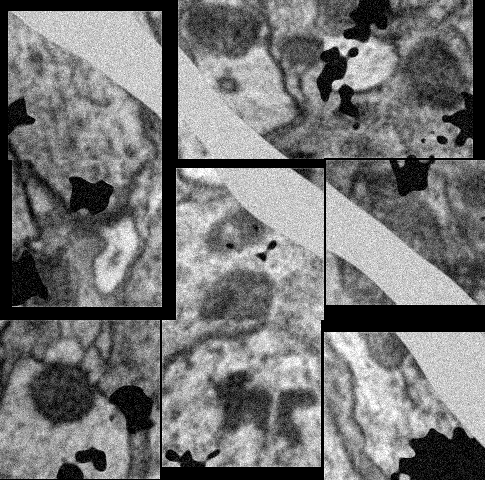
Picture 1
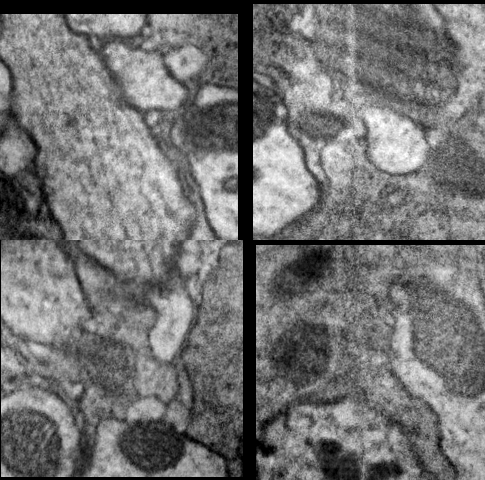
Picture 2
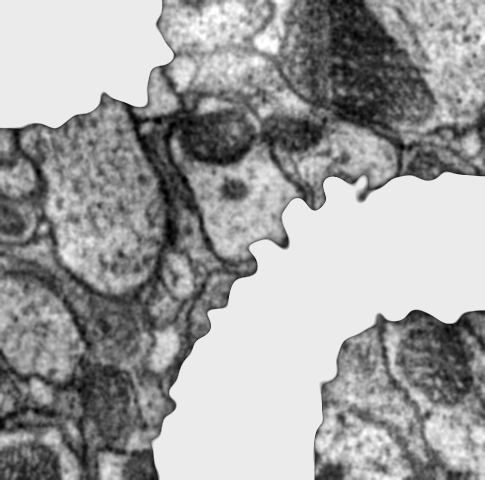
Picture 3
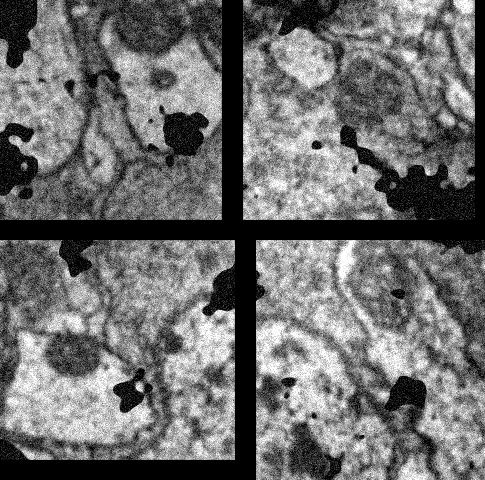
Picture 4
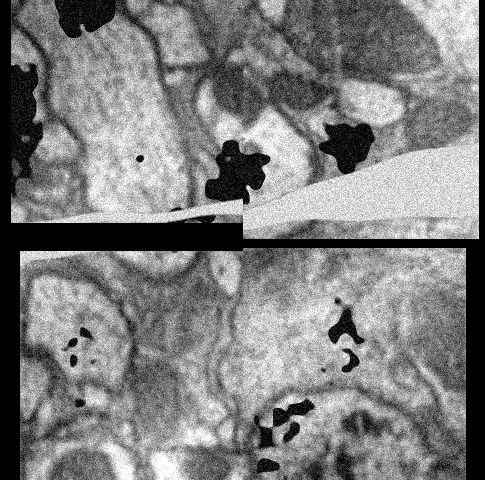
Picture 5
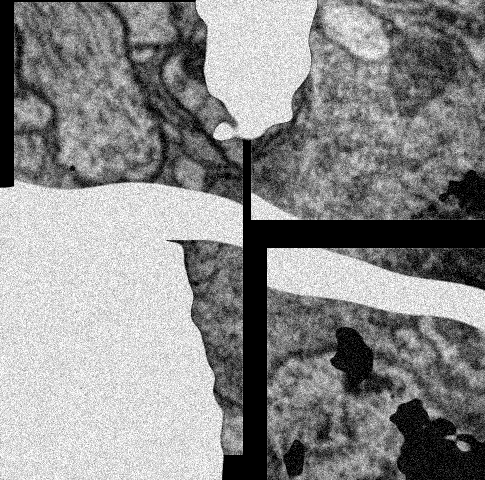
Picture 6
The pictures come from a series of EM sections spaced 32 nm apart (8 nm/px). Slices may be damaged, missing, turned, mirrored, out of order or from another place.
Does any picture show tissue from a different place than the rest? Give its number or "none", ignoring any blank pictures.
none

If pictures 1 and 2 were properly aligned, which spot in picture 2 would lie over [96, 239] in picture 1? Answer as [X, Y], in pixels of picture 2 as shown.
[149, 311]

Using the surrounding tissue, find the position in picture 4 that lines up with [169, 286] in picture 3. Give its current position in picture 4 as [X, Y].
[90, 169]

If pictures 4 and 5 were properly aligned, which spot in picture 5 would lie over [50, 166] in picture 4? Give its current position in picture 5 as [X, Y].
[173, 274]

